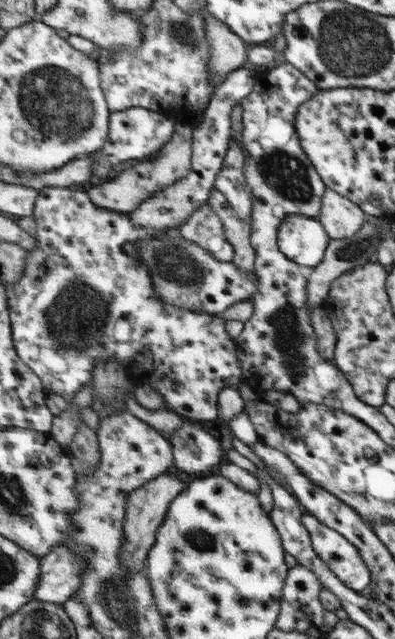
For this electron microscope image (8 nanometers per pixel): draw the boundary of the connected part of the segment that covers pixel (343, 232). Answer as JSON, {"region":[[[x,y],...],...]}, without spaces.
{"region":[[[327,189],[317,219],[324,225],[331,241],[342,240],[351,238],[360,231],[366,220],[366,213],[356,202],[335,190]]]}

